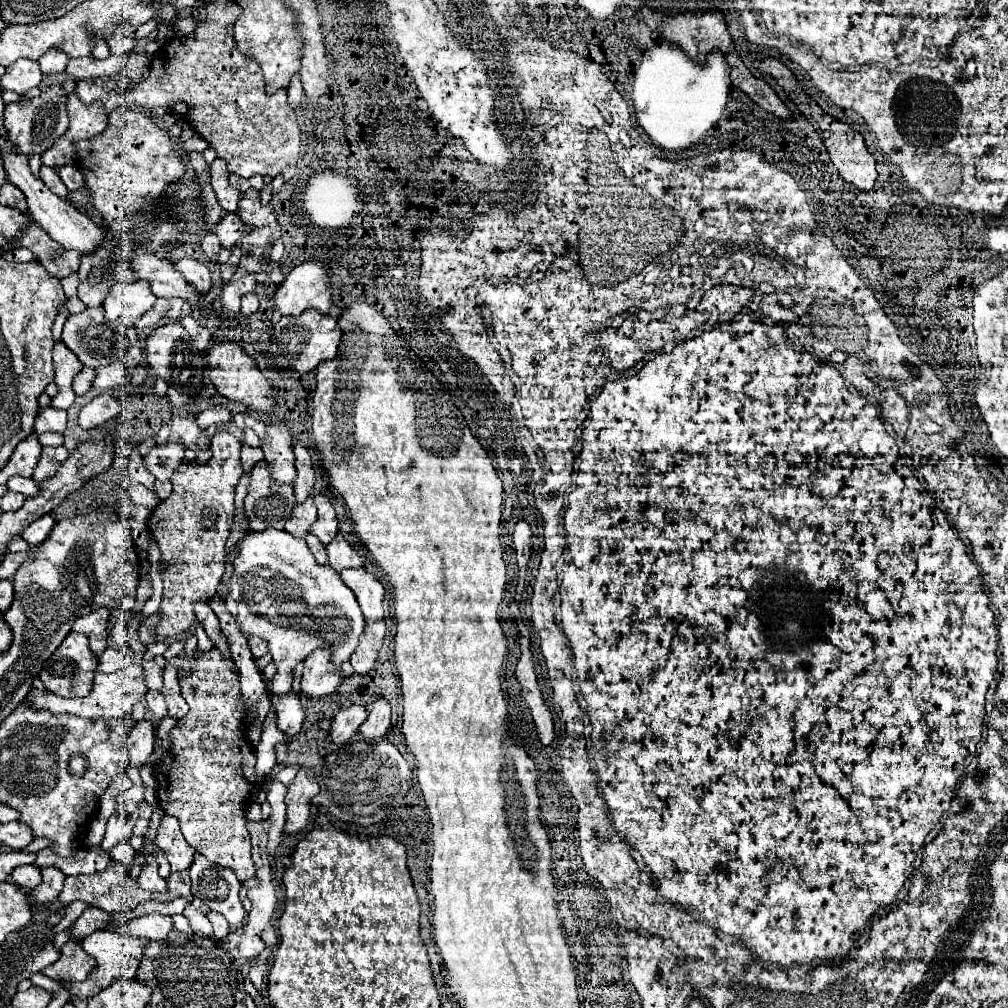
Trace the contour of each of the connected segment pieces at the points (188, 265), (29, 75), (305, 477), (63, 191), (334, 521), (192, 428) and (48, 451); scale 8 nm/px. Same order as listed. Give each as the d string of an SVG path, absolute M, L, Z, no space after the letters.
M183 259L183 261L177 261L175 267L185 275L185 279L199 291L199 293L207 293L213 285L213 279L211 279L211 269L209 265L205 265L203 261L199 259Z
M19 59L13 65L7 67L3 79L1 79L1 87L15 91L15 93L23 93L31 87L37 87L41 83L41 69L39 63L33 59Z
M295 445L295 467L297 467L297 479L295 479L295 497L297 503L303 503L313 485L315 485L315 471L313 471L313 461L311 461L311 453L305 445Z
M41 165L39 169L39 179L53 191L57 193L61 199L67 199L67 187L63 185L63 181L59 179L57 171L53 167L47 167L47 165Z
M315 495L315 505L319 509L319 517L317 521L311 525L311 533L315 537L319 537L321 543L329 543L335 535L337 535L337 525L339 525L339 519L337 519L337 513L331 505L331 501L325 497L325 495Z
M179 415L173 417L167 425L169 439L181 439L187 449L203 451L211 447L211 437L207 435L207 429L199 429L195 423L195 415Z
M43 447L41 451L41 457L39 457L39 463L35 467L35 473L33 473L33 479L35 481L45 481L45 479L51 479L59 465L69 457L67 449L65 447Z

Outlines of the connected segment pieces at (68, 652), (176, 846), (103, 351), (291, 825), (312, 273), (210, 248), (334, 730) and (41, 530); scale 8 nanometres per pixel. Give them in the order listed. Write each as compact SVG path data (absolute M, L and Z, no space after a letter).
M69 633L59 649L45 661L39 679L43 681L45 689L59 695L59 697L85 697L91 691L93 675L97 671L99 659L89 649L89 639L81 633Z
M165 815L161 819L161 825L159 825L157 837L155 837L155 845L163 851L165 859L171 863L171 871L189 869L189 865L195 857L195 849L185 841L185 837L179 829L179 821L171 815Z
M91 307L79 315L69 317L63 327L63 343L79 357L79 361L83 365L87 365L91 369L99 367L99 365L111 365L115 361L121 361L129 349L129 339L125 335L125 329L107 325L107 319L103 317L101 307Z
M301 767L293 783L289 785L289 791L285 797L285 803L287 803L285 833L297 833L307 827L311 799L317 793L319 793L319 785L315 781L315 775L311 775L305 767Z
M305 261L291 269L283 283L275 291L275 305L283 315L301 315L307 309L317 309L323 315L337 317L343 313L341 307L333 303L331 275L327 275L325 265L315 261Z
M205 233L203 235L203 239L201 239L201 247L203 247L203 253L207 255L207 259L209 261L217 261L217 255L219 255L219 249L221 249L221 245L219 245L219 237L215 237L215 233Z
M351 705L347 709L341 709L333 723L331 723L331 737L335 743L347 743L361 727L361 723L367 719L367 709L363 705Z
M53 513L43 515L41 519L33 521L33 523L23 531L23 535L21 535L21 537L23 537L31 547L35 547L35 545L43 543L43 541L49 537L49 533L51 533L53 525L55 525L55 515L53 515Z

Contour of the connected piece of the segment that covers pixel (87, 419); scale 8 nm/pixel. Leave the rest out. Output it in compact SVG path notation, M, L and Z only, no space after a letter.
M103 393L93 397L79 413L79 425L83 429L93 429L97 425L103 425L115 417L119 417L121 413L121 405L115 397Z

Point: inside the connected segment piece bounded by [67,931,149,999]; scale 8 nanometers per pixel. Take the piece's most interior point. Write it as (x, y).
(118, 955)

